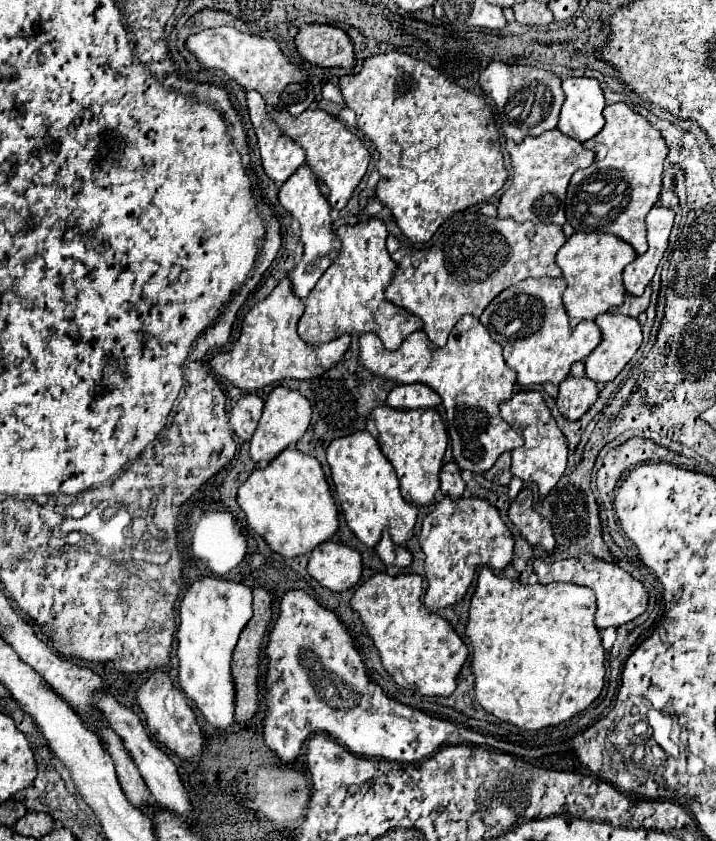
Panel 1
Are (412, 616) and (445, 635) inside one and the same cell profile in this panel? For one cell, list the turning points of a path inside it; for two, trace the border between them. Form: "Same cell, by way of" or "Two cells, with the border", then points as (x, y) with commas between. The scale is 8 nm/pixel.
Same cell, by way of (427, 632)

